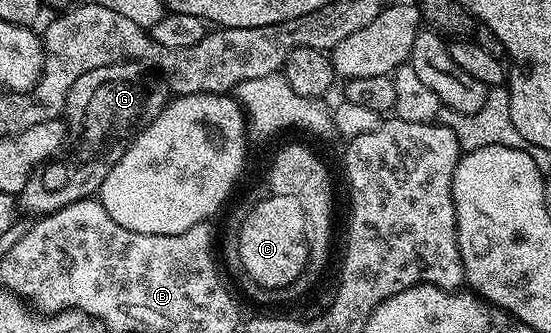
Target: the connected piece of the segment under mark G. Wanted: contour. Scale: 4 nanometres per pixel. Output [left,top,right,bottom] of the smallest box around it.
[17,62,169,216]

